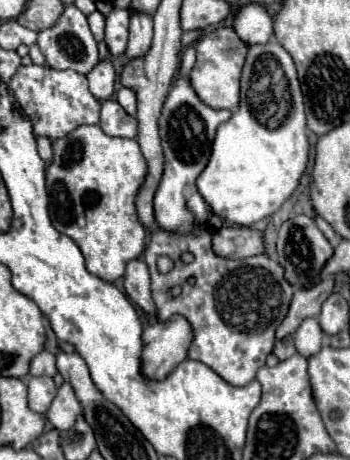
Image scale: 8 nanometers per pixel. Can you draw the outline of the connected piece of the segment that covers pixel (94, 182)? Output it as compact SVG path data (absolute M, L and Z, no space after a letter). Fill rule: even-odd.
M78 126L78 130L72 130L64 138L58 138L52 144L52 150L54 156L50 166L46 168L46 190L50 198L52 226L76 242L90 274L106 282L114 282L124 274L126 264L138 258L146 246L146 230L140 226L134 206L138 188L146 176L146 162L140 146L130 138L106 136L100 126Z

